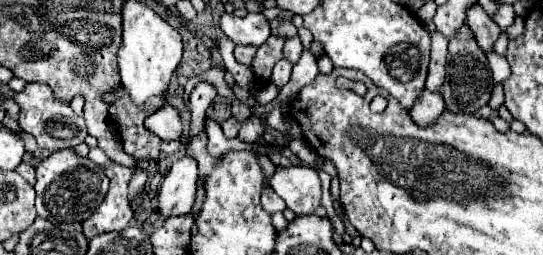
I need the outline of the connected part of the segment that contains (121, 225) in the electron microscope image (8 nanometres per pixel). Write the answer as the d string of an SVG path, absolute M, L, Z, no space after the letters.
M106 165L104 173L110 177L110 189L94 215L82 223L82 233L86 235L86 239L92 239L94 235L104 231L122 231L134 219L134 211L130 209L126 197L132 169L124 165Z

